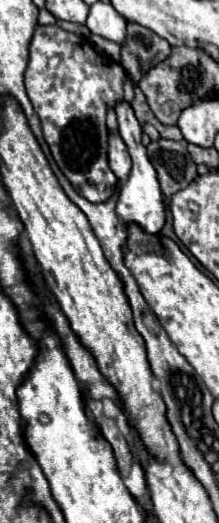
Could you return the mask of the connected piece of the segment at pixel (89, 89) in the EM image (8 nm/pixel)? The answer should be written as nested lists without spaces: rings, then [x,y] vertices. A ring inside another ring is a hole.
[[[38,26],[30,44],[30,62],[24,74],[28,98],[40,116],[44,140],[50,152],[72,182],[90,202],[104,202],[112,196],[118,178],[108,166],[106,106],[116,106],[124,98],[124,68],[114,60],[104,60],[92,44],[60,26]]]

